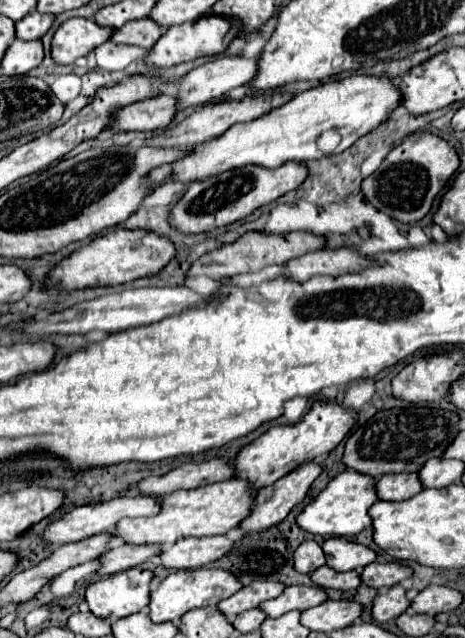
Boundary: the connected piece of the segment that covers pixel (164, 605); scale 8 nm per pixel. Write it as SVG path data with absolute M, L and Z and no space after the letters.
M196 568L196 570L178 570L160 582L160 586L150 594L150 618L154 622L178 622L186 612L194 608L218 606L224 598L238 592L242 584L230 570L222 568Z

